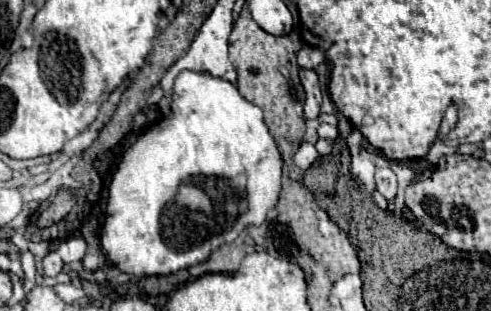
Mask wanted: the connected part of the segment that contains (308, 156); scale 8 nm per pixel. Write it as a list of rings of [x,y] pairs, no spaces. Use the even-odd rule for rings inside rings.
[[[301,143],[301,147],[295,151],[295,157],[293,157],[293,161],[295,161],[295,165],[299,167],[299,169],[307,169],[307,167],[311,167],[311,163],[315,161],[319,157],[319,153],[317,153],[317,149],[315,149],[315,145],[311,145],[311,143]]]

